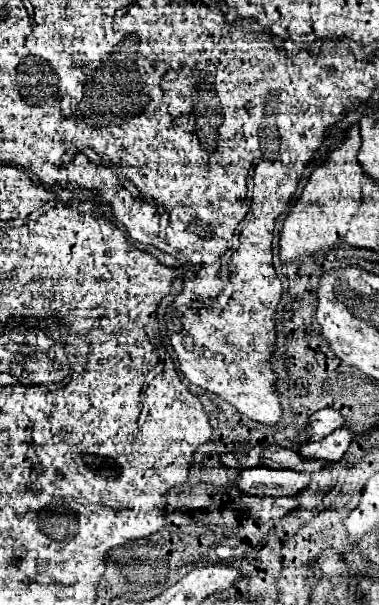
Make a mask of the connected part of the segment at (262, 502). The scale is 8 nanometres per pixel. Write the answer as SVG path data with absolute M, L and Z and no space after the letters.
M242 497L242 505L246 507L246 517L252 519L278 519L298 507L292 497Z

